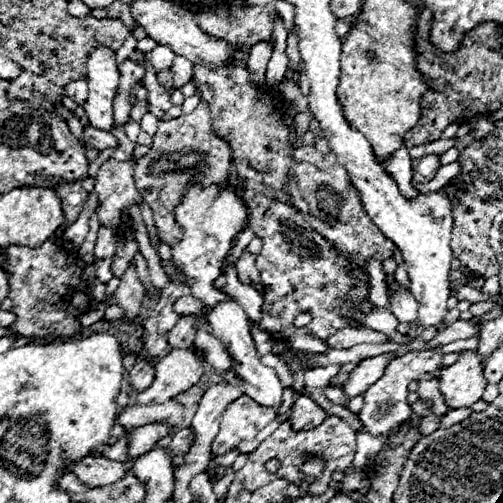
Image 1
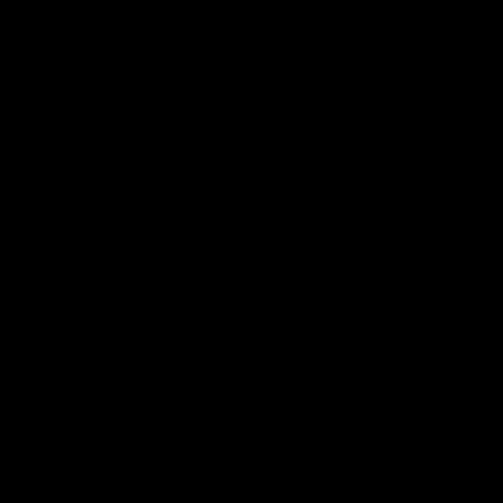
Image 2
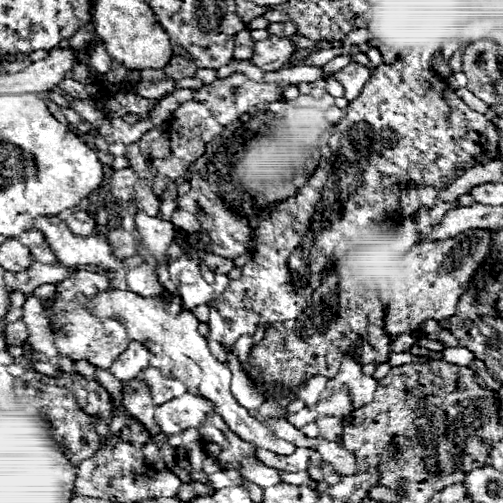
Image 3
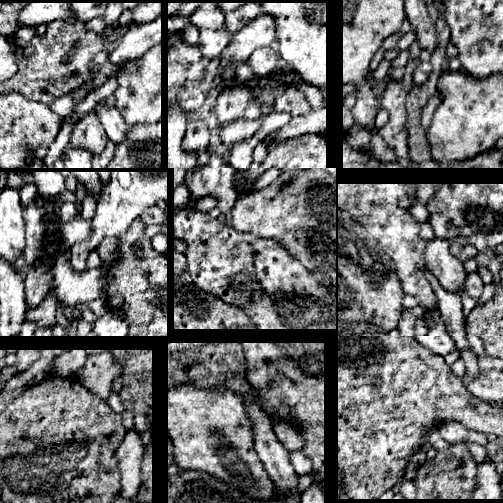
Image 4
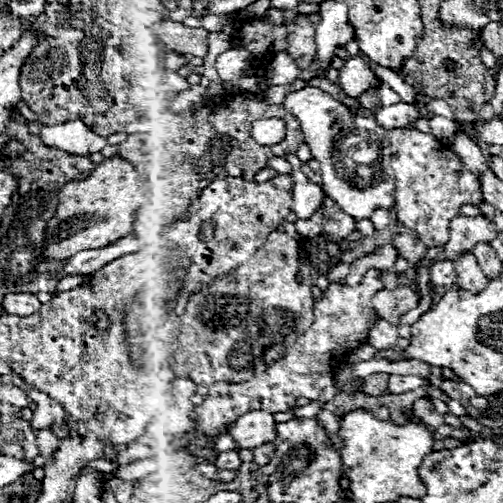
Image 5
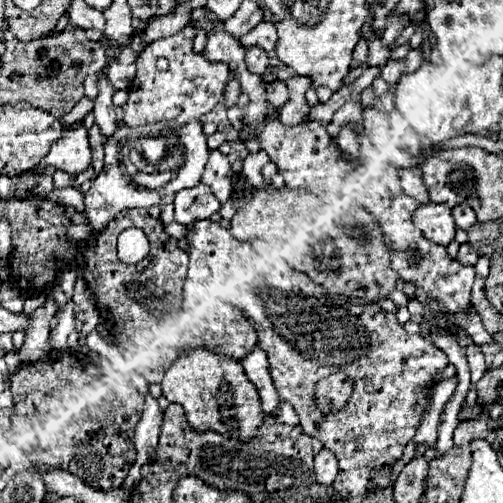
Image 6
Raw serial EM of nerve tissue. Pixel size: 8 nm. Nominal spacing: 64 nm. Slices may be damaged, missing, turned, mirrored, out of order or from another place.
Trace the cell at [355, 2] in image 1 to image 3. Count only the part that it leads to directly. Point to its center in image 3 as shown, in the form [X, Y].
[491, 193]

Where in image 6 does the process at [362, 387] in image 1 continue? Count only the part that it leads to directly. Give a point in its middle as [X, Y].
[71, 153]

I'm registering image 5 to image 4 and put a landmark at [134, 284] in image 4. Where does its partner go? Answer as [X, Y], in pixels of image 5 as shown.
[229, 128]

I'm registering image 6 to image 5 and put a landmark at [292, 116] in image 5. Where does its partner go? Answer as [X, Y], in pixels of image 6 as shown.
[116, 226]

